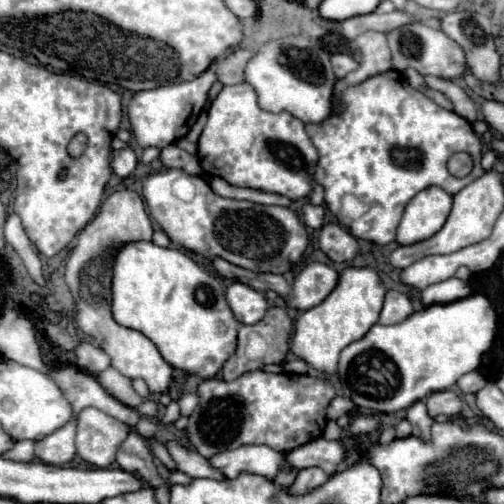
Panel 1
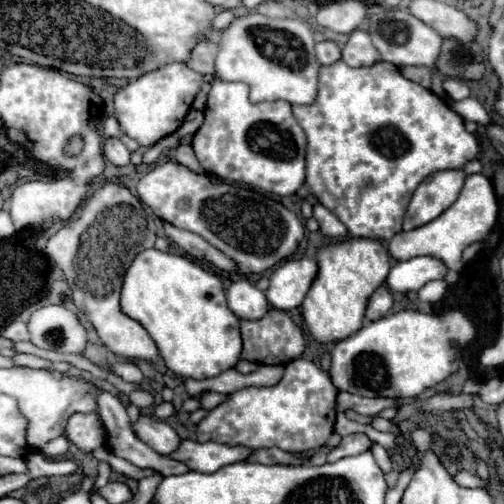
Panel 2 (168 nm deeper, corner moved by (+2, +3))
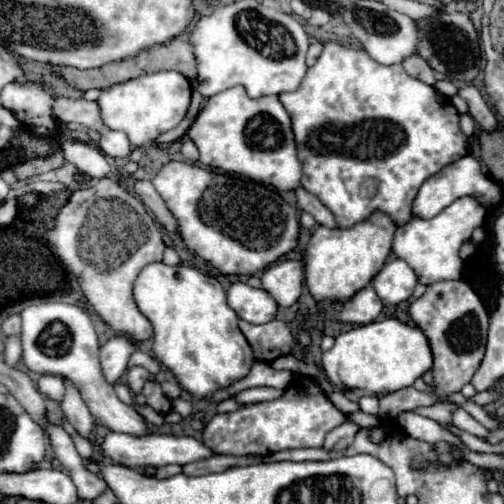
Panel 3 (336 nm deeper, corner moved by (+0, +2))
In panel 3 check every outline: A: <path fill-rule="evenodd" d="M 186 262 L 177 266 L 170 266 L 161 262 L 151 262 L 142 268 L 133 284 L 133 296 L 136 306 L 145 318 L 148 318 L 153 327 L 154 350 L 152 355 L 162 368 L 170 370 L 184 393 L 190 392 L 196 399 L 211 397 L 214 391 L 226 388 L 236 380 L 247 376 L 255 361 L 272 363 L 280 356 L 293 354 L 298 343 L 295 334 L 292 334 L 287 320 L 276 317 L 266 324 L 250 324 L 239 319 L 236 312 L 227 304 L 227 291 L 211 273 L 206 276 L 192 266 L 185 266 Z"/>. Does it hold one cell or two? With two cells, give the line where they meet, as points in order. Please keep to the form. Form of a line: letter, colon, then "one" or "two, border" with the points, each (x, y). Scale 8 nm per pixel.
A: two, border (239, 319), (239, 330), (249, 345), (255, 360)

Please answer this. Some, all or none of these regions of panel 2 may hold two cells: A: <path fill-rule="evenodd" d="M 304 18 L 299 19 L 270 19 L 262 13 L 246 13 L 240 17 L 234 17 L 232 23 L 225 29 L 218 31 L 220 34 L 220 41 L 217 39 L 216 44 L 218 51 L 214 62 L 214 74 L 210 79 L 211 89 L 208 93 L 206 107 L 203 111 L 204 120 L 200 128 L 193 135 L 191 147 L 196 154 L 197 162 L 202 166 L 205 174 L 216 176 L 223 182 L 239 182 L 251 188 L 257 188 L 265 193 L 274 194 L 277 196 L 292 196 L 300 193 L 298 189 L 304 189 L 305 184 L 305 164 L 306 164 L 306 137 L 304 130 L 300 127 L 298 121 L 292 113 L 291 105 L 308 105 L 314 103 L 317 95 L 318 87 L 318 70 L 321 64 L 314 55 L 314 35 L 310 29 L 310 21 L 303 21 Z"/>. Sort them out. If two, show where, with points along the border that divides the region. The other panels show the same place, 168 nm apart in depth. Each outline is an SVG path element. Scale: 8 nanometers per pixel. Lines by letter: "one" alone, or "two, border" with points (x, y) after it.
A: two, border (211, 79), (244, 82), (248, 86), (248, 98), (252, 102), (281, 98), (291, 104)

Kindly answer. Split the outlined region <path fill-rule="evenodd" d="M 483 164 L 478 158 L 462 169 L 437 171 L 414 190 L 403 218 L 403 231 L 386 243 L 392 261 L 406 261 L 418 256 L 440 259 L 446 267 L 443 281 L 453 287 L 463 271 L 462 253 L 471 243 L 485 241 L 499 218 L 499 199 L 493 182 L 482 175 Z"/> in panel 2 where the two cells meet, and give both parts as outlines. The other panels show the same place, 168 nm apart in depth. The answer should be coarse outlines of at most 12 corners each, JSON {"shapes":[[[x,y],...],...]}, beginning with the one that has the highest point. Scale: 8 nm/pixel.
{"shapes":[[[482,170],[437,171],[412,194],[403,218],[410,231],[436,219],[460,196]],[[469,175],[430,223],[386,243],[392,261],[440,259],[453,287],[462,253],[499,218],[493,182]]]}

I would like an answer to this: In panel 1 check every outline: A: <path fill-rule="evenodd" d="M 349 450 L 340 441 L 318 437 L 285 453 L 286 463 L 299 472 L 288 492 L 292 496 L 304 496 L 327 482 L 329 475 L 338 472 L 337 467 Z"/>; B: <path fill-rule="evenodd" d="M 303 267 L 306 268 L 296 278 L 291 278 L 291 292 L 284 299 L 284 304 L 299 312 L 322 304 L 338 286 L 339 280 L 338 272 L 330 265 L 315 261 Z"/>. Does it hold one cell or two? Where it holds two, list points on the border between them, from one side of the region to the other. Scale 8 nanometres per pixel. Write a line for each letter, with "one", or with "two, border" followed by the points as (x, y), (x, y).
A: two, border (299, 471), (304, 467), (317, 466), (328, 475)
B: one

